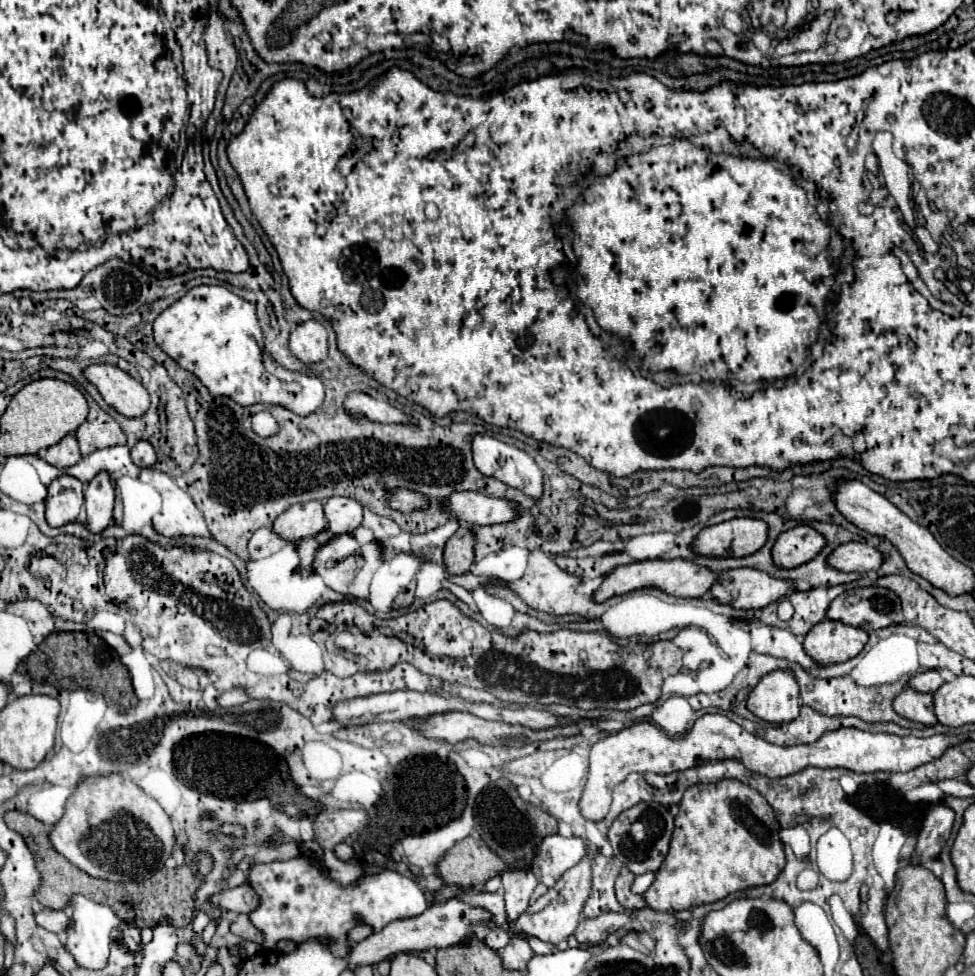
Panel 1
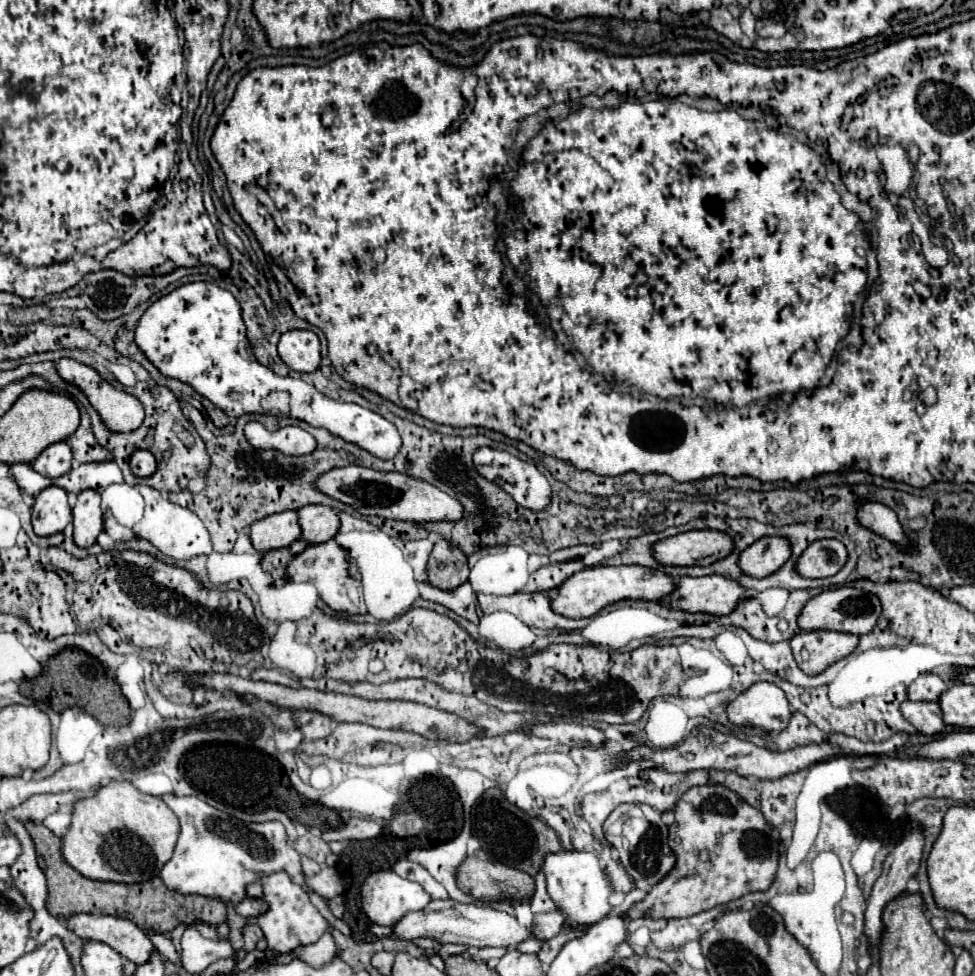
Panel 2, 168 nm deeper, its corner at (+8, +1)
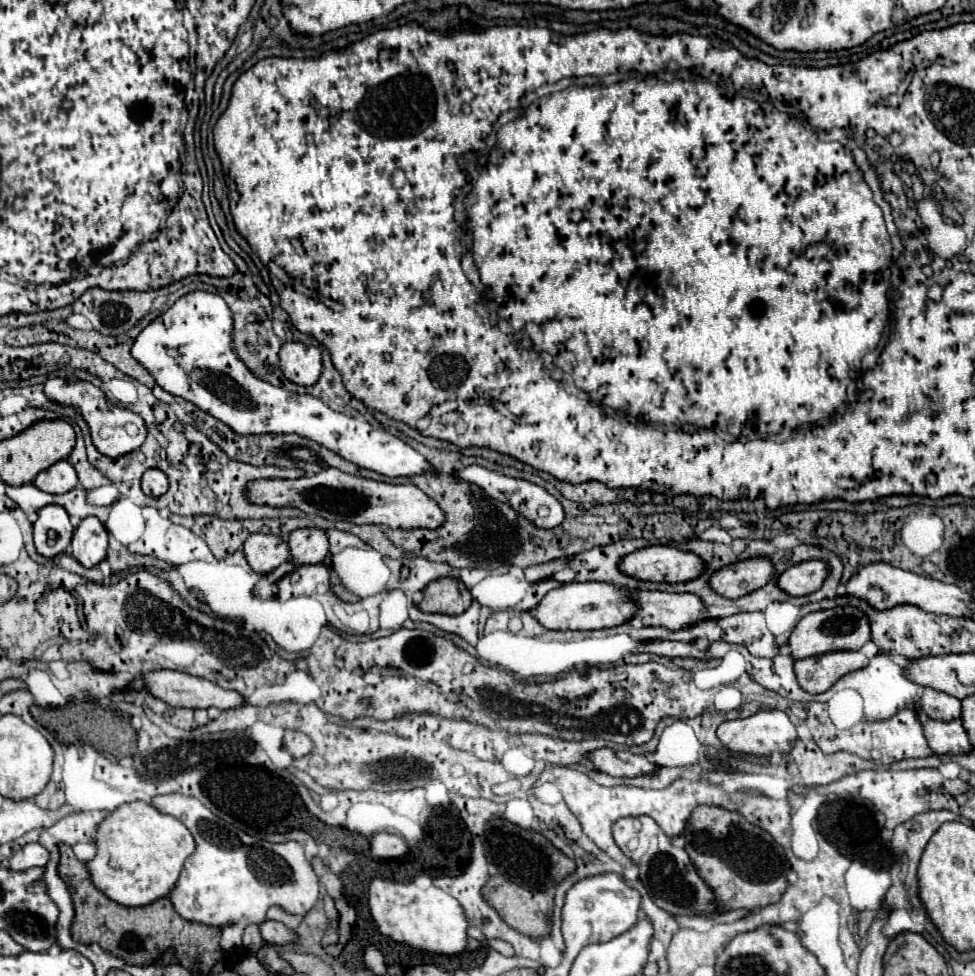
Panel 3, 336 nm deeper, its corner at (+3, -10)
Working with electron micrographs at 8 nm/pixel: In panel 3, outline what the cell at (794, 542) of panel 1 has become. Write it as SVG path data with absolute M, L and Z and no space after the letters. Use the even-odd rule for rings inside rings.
M765 556L729 564L711 576L711 588L725 598L741 598L757 588L763 588L775 574L773 562Z

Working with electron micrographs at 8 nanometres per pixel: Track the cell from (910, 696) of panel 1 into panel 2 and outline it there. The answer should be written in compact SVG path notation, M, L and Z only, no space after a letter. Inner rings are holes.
M904 701L900 707L904 717L916 727L918 733L922 735L940 735L944 729L944 719L942 719L942 709L938 703L928 703L928 701Z

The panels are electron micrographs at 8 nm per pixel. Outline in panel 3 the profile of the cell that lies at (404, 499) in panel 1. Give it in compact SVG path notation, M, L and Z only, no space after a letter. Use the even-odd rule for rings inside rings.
M325 468L315 476L297 480L255 480L247 486L249 498L257 504L295 506L305 514L323 516L327 520L345 520L353 524L379 524L387 528L427 528L435 530L445 524L439 504L413 484L387 484L363 476L353 476L337 468Z

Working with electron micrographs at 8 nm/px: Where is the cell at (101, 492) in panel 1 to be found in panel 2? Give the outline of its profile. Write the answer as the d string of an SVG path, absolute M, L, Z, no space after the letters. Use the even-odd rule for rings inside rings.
M92 489L78 495L74 507L74 543L78 547L90 547L102 531L100 495Z

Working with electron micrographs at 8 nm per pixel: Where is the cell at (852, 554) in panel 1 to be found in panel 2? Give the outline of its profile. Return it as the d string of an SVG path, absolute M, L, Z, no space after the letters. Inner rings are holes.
M820 539L808 545L804 553L798 557L794 569L798 575L808 579L832 577L846 563L846 549L836 539Z

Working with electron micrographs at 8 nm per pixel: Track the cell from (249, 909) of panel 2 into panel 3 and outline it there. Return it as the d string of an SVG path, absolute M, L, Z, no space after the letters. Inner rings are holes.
M275 920L259 922L259 932L261 932L263 940L269 944L289 944L295 940L295 934L287 926L283 926L281 922L275 922Z

